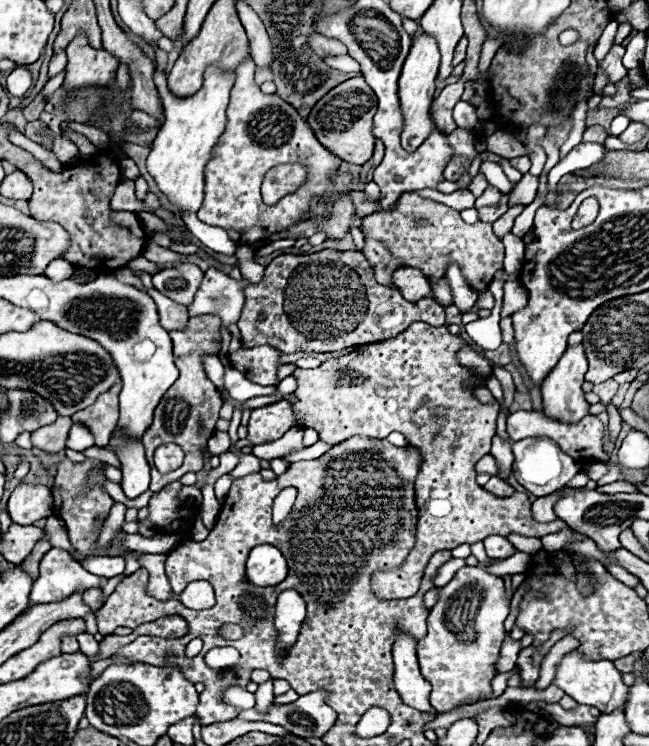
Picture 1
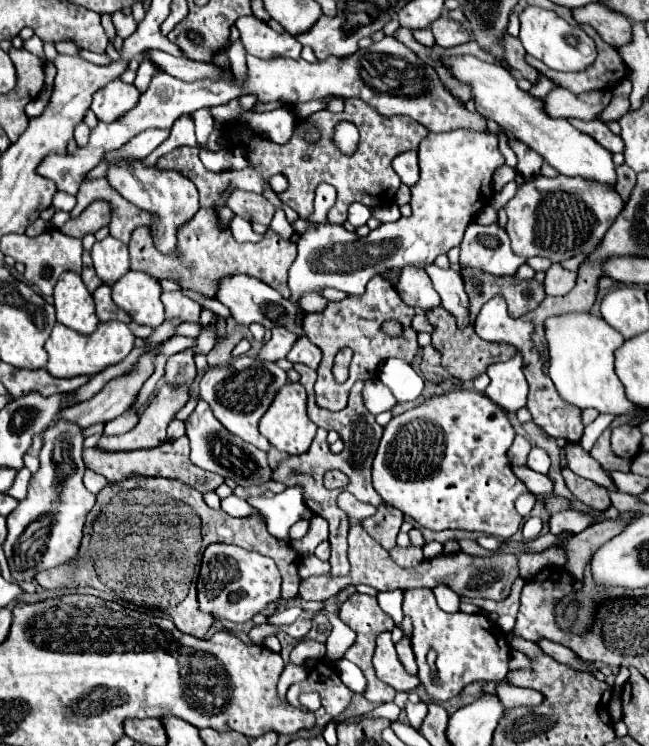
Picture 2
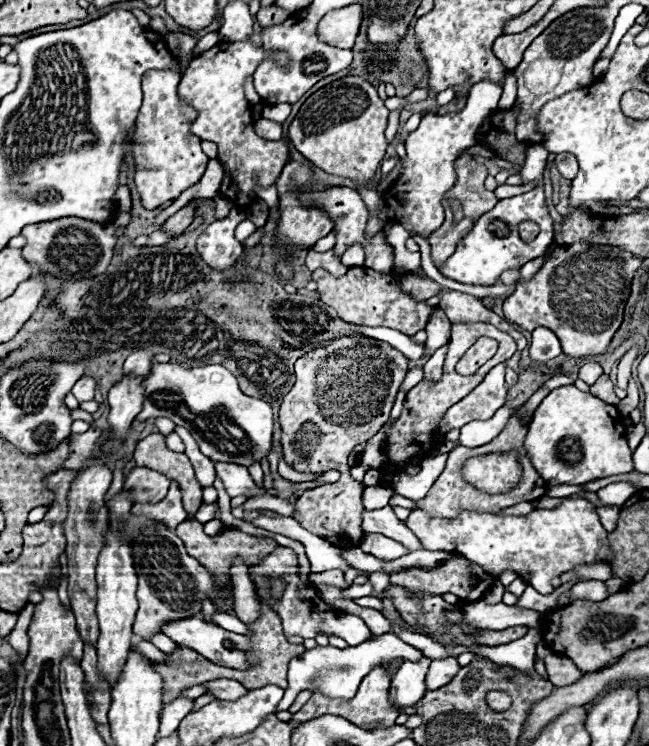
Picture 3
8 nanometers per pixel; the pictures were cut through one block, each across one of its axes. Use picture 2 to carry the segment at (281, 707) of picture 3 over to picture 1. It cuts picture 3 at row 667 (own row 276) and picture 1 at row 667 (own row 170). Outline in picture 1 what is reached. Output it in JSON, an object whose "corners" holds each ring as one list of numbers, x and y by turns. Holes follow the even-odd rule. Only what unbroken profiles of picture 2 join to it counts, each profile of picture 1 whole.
{"corners":[[464,566,454,578,440,588,438,602,428,614,428,634,418,640,418,662,422,676,432,684,430,704,442,714,472,698,488,696,490,682,496,676,496,660,506,638,504,620,510,614,510,600,525,580,524,573,511,579,511,593,506,593,504,580,480,566]]}

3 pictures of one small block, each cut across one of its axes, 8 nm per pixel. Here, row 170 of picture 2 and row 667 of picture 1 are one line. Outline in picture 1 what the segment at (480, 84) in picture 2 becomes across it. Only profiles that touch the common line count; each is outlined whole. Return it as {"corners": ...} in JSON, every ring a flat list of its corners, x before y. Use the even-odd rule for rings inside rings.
{"corners":[[572,650,562,658,556,670,554,682,558,688,562,688,568,696,572,696,578,704,584,706,594,706,600,712,614,712,614,710,624,710,628,704,628,694,630,688,622,682,622,674,614,668,610,660,598,660,598,662,588,662,578,650]]}

